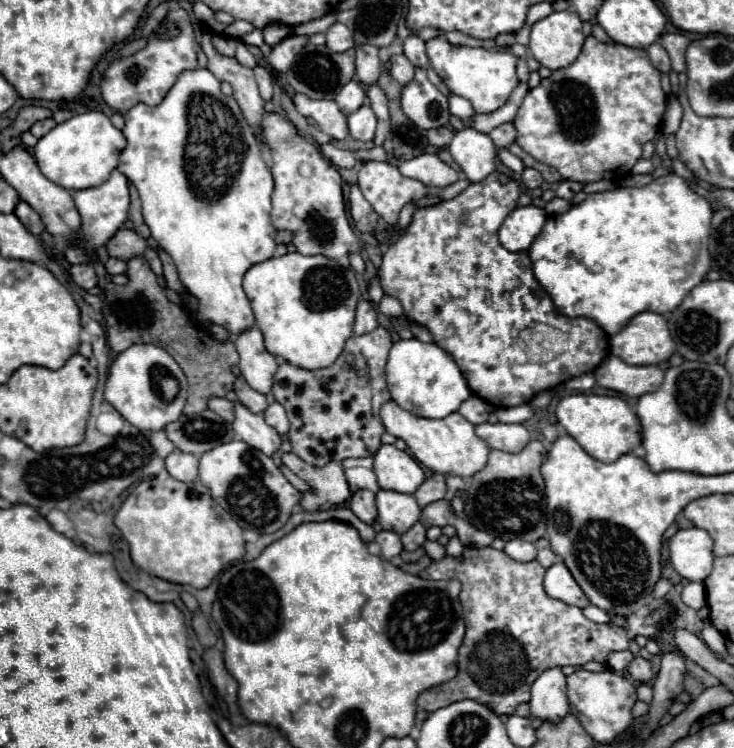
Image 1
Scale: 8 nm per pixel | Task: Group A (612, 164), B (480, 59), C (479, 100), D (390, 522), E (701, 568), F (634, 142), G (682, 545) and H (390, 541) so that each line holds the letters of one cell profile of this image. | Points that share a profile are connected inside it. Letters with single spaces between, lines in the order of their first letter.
A F
B C
D
E G
H

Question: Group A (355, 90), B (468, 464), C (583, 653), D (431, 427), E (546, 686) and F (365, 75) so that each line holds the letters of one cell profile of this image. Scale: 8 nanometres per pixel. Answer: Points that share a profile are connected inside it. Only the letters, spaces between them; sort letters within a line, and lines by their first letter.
A
B D
C
E
F

